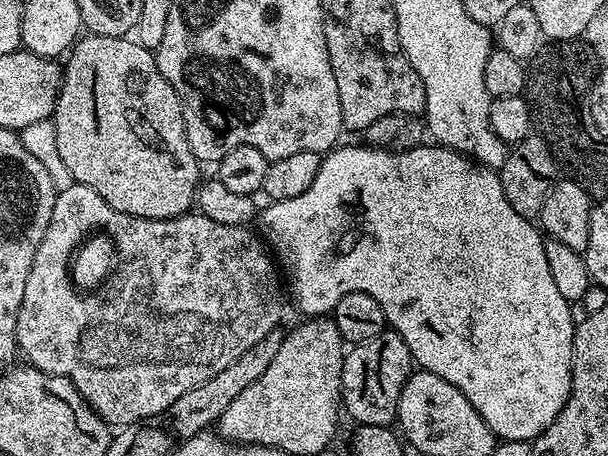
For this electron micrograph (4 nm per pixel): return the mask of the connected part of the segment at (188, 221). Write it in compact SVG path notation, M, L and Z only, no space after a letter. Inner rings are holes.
M73 182L67 189L57 192L55 209L51 213L47 233L43 233L43 241L39 241L39 249L35 249L35 261L31 261L31 273L27 273L27 289L23 289L23 305L19 305L17 310L17 345L20 354L29 355L28 362L43 373L69 379L71 385L75 385L78 393L85 398L85 402L97 412L97 416L114 428L120 429L129 423L140 423L143 419L164 415L168 407L175 405L175 401L179 401L179 397L187 393L187 389L203 385L203 381L215 377L215 373L227 369L227 365L231 365L243 353L247 353L247 349L251 349L255 341L263 341L267 333L276 331L282 326L281 314L285 311L286 303L283 298L283 279L279 274L278 264L267 250L266 244L251 232L249 227L219 225L219 221L211 221L211 217L200 213L180 215L174 219L144 219L119 213L119 209L111 209L111 205L107 205L107 201L103 201L103 197L95 193L95 189ZM94 233L108 233L111 236L116 247L115 270L111 278L96 290L82 293L70 278L71 260L78 247Z

